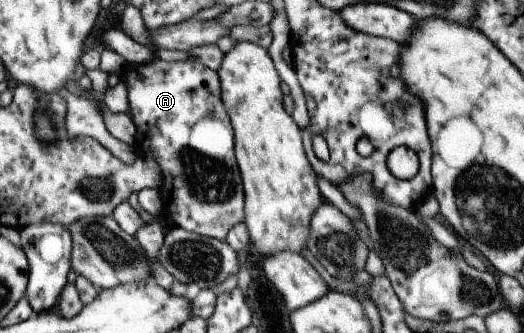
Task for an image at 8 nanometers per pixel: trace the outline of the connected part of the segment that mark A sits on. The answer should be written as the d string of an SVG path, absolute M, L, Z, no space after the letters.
M154 57L146 63L126 63L120 80L126 89L127 115L136 128L133 145L139 157L150 157L159 166L162 183L158 191L168 223L223 241L231 227L244 221L244 191L234 158L230 119L219 97L217 72L193 60L168 62Z

